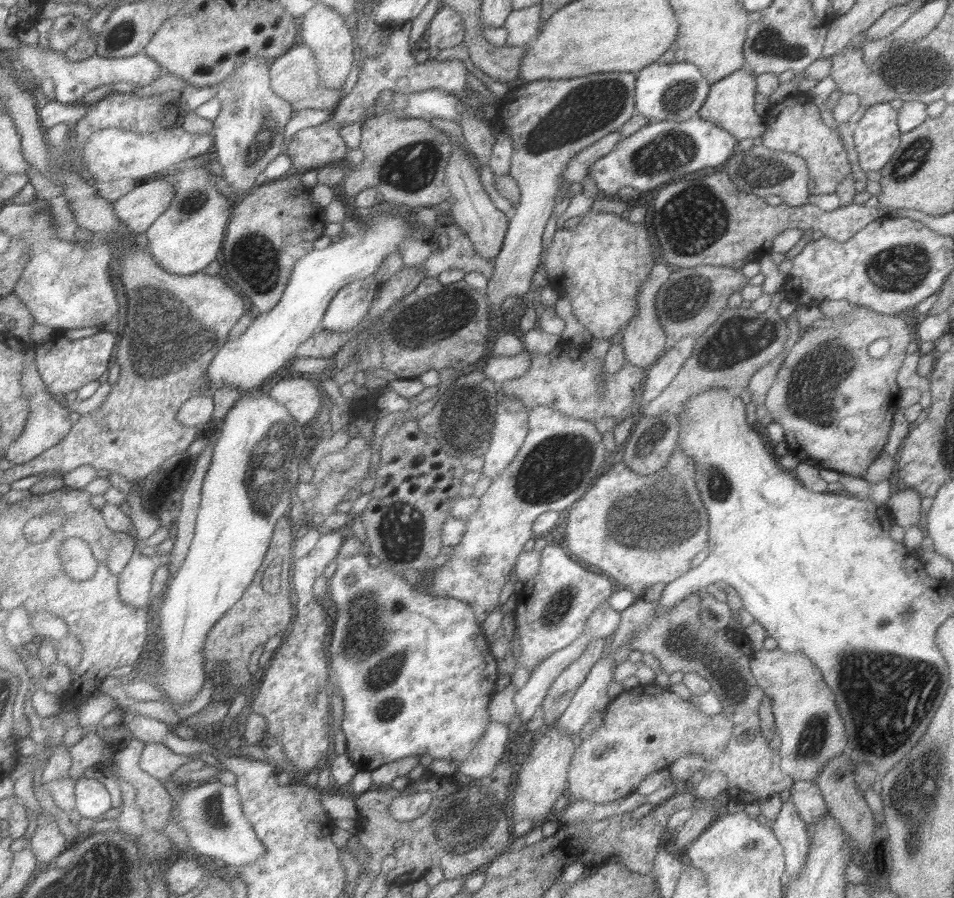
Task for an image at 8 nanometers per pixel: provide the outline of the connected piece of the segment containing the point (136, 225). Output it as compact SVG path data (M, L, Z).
M155 180L139 184L133 192L115 202L115 212L129 230L147 234L153 224L171 208L175 200L175 186L171 180Z

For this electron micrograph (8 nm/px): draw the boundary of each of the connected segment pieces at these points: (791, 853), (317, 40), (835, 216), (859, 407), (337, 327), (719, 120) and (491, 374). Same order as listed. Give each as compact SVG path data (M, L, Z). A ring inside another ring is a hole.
M787 798L781 804L781 810L771 828L771 836L779 840L779 846L785 854L785 874L793 882L793 878L803 866L811 840L807 826L801 822L801 818L795 812L795 806L791 804L791 798Z
M317 4L315 8L311 8L303 20L301 20L301 42L311 46L315 50L315 54L319 56L319 64L321 64L321 80L323 86L327 86L329 90L341 90L341 86L345 84L345 80L351 76L353 64L357 64L359 54L357 54L357 38L353 34L353 30L347 28L345 24L345 16L327 6L327 4Z
M715 172L695 180L675 180L663 186L653 198L653 244L659 248L659 262L671 268L697 268L697 266L725 266L741 270L749 262L759 262L773 248L773 240L789 230L799 228L801 232L811 230L821 232L837 242L847 242L861 228L877 218L885 218L879 208L869 208L865 204L849 204L831 212L823 212L813 204L805 206L769 206L763 198L739 190L729 174ZM695 214L695 230L693 230Z
M857 306L857 312L851 312L845 322L833 322L833 328L807 328L787 352L781 370L775 376L773 386L767 392L765 406L773 416L773 422L781 424L785 430L785 446L801 464L811 464L815 468L833 470L845 476L863 478L865 470L883 454L883 448L893 426L893 416L899 410L897 402L901 390L897 388L897 374L907 356L907 346L913 342L909 328L903 322L903 316L881 316L863 306ZM875 340L887 340L889 352L883 358L869 358L867 348Z
M377 274L367 280L355 280L353 284L347 284L331 302L325 314L323 330L339 336L357 330L369 318L379 290L381 284Z
M747 68L737 70L725 78L721 78L719 82L715 82L711 86L711 92L705 100L705 106L701 108L701 112L697 116L701 116L701 120L705 120L705 122L713 122L719 128L727 130L739 144L745 140L755 140L757 136L763 136L765 134L765 120L755 114L755 94L757 94L755 82L757 80L753 80L753 74Z
M531 352L519 354L515 358L489 358L485 364L485 376L499 386L505 384L507 380L515 380L527 374L531 364L533 364Z

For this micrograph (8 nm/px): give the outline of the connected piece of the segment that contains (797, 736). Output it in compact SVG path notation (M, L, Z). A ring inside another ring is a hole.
M761 648L759 652L753 652L749 666L759 688L771 702L771 714L781 738L781 748L777 748L781 772L791 776L793 782L815 782L827 762L847 752L845 722L837 708L833 690L827 686L819 668L815 668L815 664L811 664L811 660L801 652L789 654L781 648Z

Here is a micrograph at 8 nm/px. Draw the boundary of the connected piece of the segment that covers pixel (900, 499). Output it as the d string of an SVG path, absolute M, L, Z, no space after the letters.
M913 488L909 490L895 490L895 494L887 500L887 508L893 514L893 522L897 526L901 526L903 530L911 528L911 526L921 526L923 524L923 510L919 508L921 496L919 492L915 492Z

